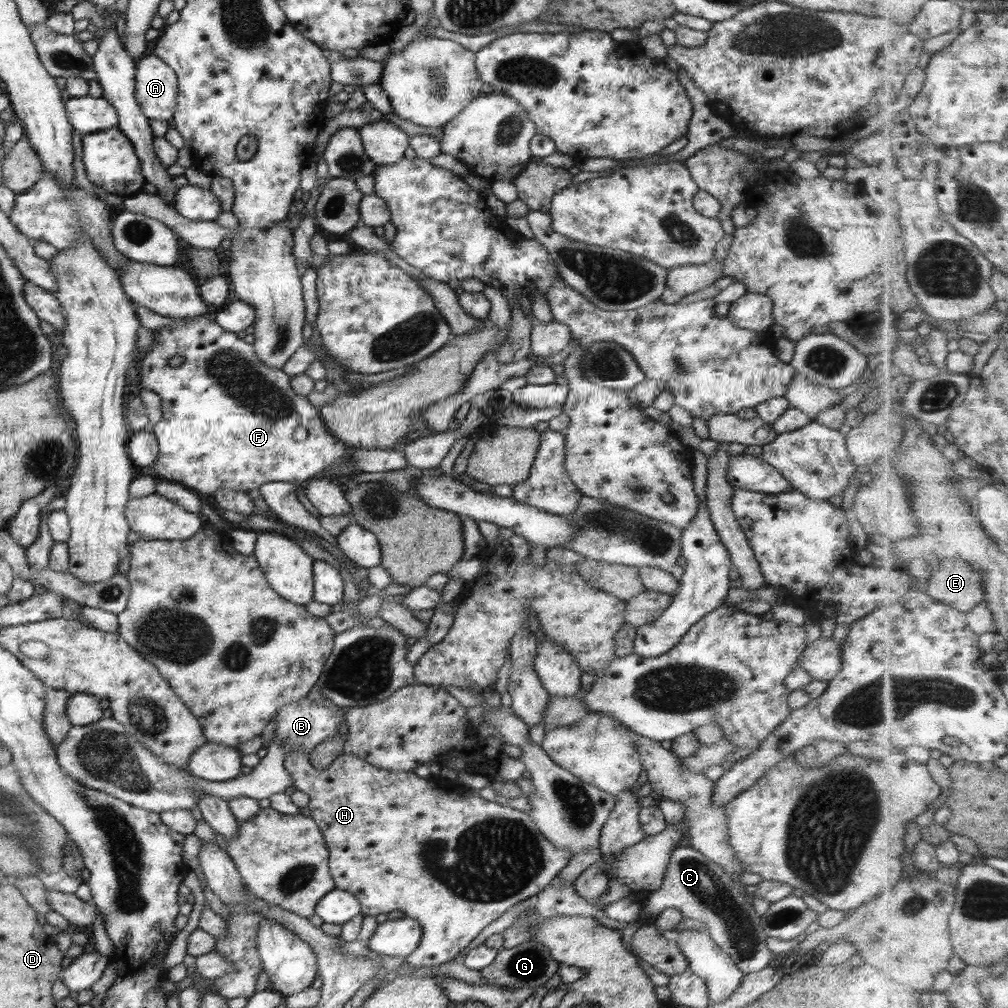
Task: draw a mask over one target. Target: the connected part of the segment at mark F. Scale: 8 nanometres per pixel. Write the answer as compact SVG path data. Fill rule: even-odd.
M211 315L201 316L199 318L175 319L175 325L171 327L163 327L157 331L151 332L155 334L153 345L144 348L145 357L139 362L137 372L140 375L141 388L143 391L152 391L160 397L162 417L160 421L151 426L149 430L155 435L158 442L158 455L155 462L149 466L155 470L158 478L171 481L198 494L211 495L218 490L237 490L239 492L248 492L253 488L259 488L264 482L289 482L298 486L300 482L315 479L319 477L324 470L330 468L334 462L338 462L342 456L346 456L348 448L343 441L336 439L322 422L322 418L318 409L309 403L305 397L301 397L290 390L290 379L281 369L269 368L265 366L253 352L252 344L245 343L242 338L238 338L235 334L225 332L221 326L217 326ZM171 356L181 356L183 362L177 367L167 365L167 360Z

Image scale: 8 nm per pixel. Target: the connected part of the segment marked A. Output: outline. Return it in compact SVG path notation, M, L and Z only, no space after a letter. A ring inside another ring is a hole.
M153 54L137 59L134 97L147 120L171 121L177 91L176 74L161 59Z

